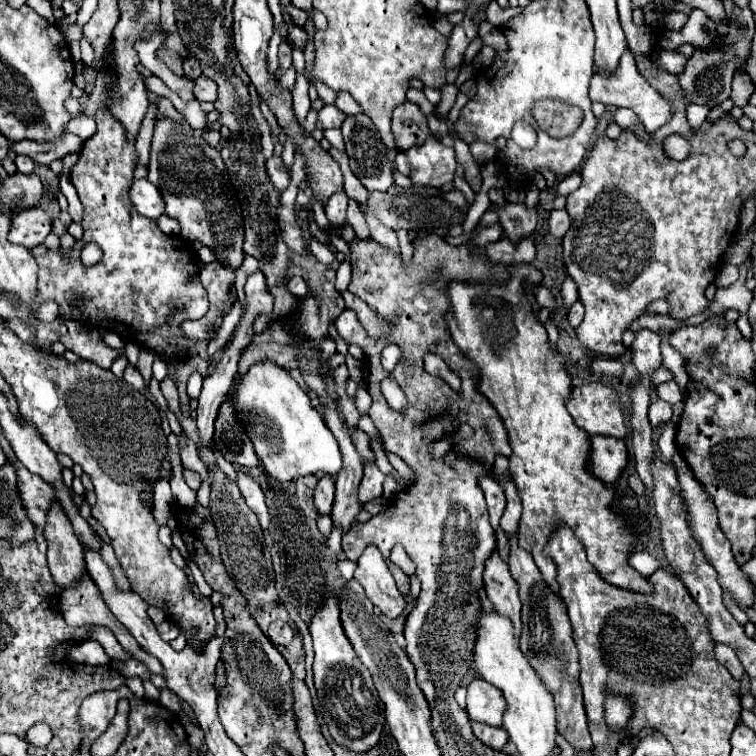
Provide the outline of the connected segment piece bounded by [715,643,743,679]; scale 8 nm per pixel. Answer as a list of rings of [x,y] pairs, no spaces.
[[[717,643],[715,645],[715,655],[717,655],[717,661],[729,669],[729,673],[735,677],[735,679],[741,679],[743,675],[743,665],[735,653],[733,647],[729,645],[723,645],[723,643]]]

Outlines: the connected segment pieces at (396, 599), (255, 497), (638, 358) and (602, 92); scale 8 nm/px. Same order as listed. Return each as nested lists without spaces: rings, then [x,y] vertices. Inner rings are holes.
[[[369,545],[361,553],[357,561],[357,569],[355,569],[355,579],[365,589],[369,601],[375,607],[379,607],[383,615],[393,619],[403,613],[405,599],[399,593],[389,567],[375,545]]]
[[[239,471],[239,481],[237,481],[237,485],[239,485],[239,489],[241,489],[247,505],[255,511],[255,515],[257,515],[257,519],[259,519],[259,523],[261,523],[261,529],[263,529],[263,531],[269,531],[271,515],[269,515],[269,511],[267,511],[267,505],[265,505],[265,499],[263,499],[261,487],[259,487],[249,475],[245,475],[245,473],[241,473],[241,471]]]
[[[643,329],[637,333],[631,353],[633,353],[633,365],[641,375],[653,375],[661,367],[661,349],[659,349],[659,335]]]
[[[625,51],[625,55],[621,57],[621,63],[619,63],[619,69],[615,73],[611,73],[607,77],[601,75],[601,73],[593,75],[589,97],[591,97],[591,101],[601,101],[605,105],[633,109],[641,117],[641,121],[643,121],[643,125],[649,133],[655,133],[657,129],[663,127],[673,117],[673,101],[669,101],[667,97],[657,93],[655,87],[651,87],[643,79],[643,75],[635,67],[635,59],[633,59],[631,51]]]

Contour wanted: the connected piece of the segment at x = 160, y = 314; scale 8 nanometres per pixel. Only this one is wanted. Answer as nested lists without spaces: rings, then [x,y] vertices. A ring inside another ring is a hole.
[[[97,111],[97,133],[83,143],[83,149],[79,153],[79,161],[71,169],[71,183],[77,189],[77,195],[83,203],[83,229],[85,235],[81,241],[75,243],[73,251],[69,255],[79,255],[83,245],[97,243],[103,249],[103,257],[99,263],[85,267],[83,263],[75,263],[79,259],[71,257],[67,263],[67,257],[63,251],[49,251],[43,245],[37,245],[31,249],[33,257],[39,263],[39,295],[37,301],[43,303],[47,299],[55,299],[59,303],[61,317],[77,319],[81,323],[101,327],[107,331],[117,333],[125,341],[133,341],[141,347],[147,347],[161,355],[179,356],[184,360],[184,365],[177,370],[177,389],[180,400],[180,408],[184,416],[190,414],[189,398],[186,393],[186,383],[191,373],[205,373],[211,357],[207,355],[207,345],[191,343],[181,335],[181,319],[199,319],[207,311],[207,291],[197,281],[197,259],[193,263],[193,247],[179,235],[165,235],[159,231],[157,223],[151,219],[141,217],[127,199],[129,185],[133,181],[133,169],[137,161],[135,147],[129,145],[125,139],[125,129],[121,123],[113,119],[109,111]]]

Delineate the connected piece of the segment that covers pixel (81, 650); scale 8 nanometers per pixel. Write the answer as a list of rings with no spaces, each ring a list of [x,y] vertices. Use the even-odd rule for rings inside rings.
[[[82,641],[71,647],[68,651],[68,659],[73,663],[87,665],[107,665],[109,655],[97,641]]]

